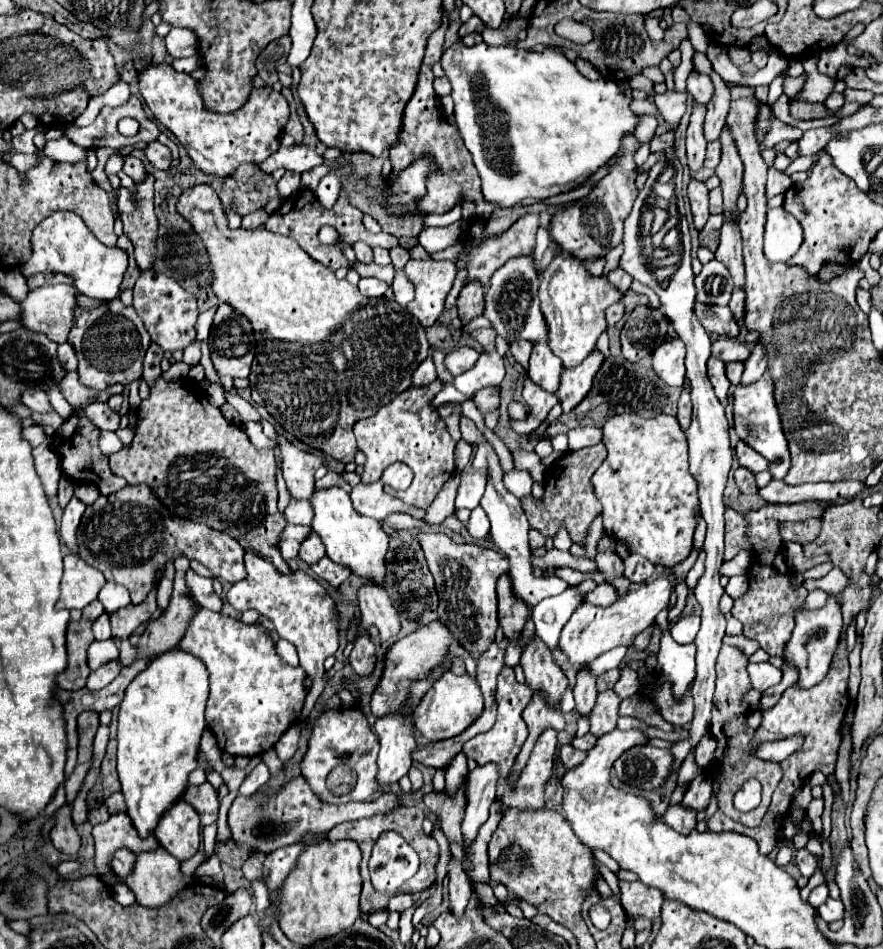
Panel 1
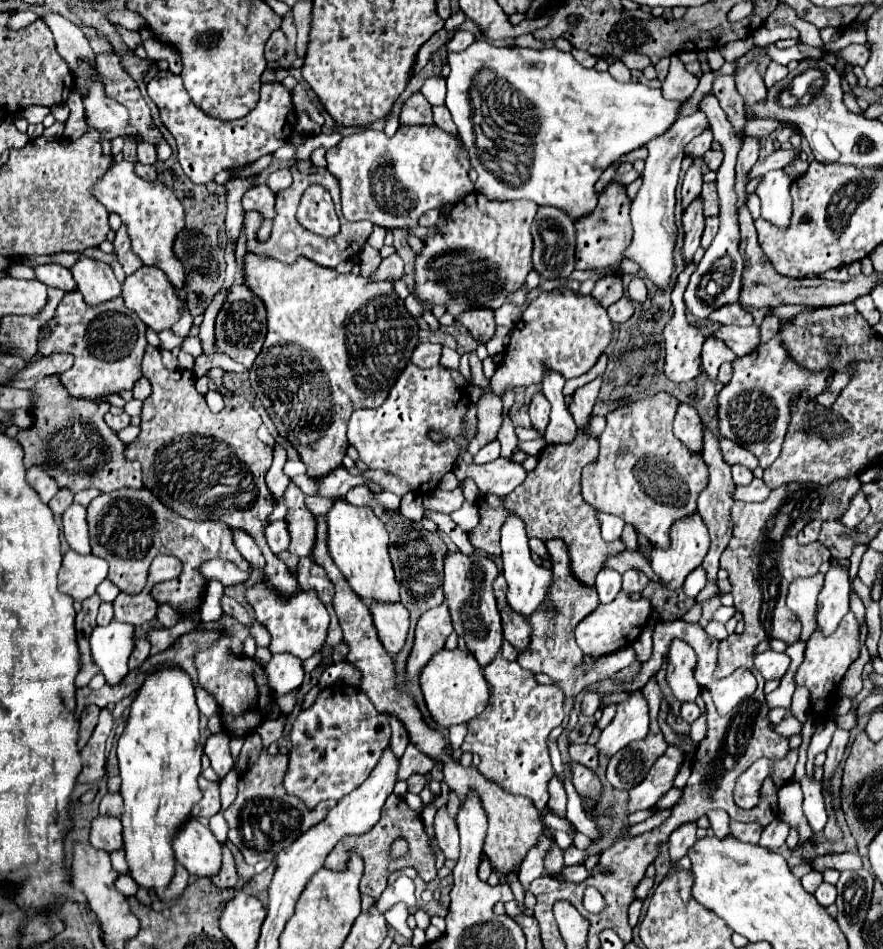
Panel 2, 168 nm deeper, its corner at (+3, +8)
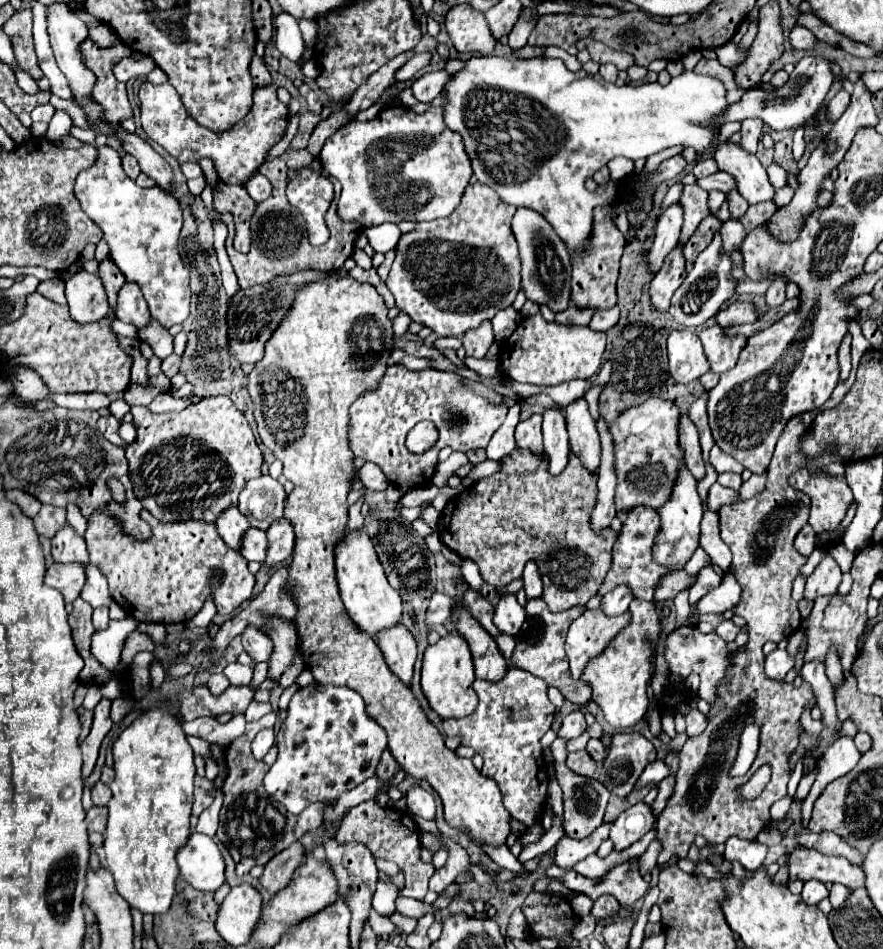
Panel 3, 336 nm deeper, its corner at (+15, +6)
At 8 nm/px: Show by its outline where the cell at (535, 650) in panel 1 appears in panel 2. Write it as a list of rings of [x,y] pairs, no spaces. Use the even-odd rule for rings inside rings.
[[[499,574],[493,582],[493,590],[497,596],[497,606],[503,618],[503,636],[507,642],[511,642],[519,652],[523,652],[529,646],[529,636],[531,636],[531,624],[527,620],[527,616],[521,616],[519,612],[513,612],[513,608],[509,608],[507,600],[505,600],[505,592],[507,592],[507,584],[505,578]]]

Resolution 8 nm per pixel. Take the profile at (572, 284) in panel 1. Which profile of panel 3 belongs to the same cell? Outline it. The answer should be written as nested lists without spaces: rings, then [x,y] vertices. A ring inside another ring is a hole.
[[[541,314],[525,318],[517,330],[509,336],[505,346],[501,348],[501,368],[505,378],[523,382],[523,384],[535,384],[535,386],[557,386],[567,380],[589,380],[593,374],[599,372],[601,360],[605,352],[605,334],[593,332],[589,326],[559,326],[555,322],[545,322]]]

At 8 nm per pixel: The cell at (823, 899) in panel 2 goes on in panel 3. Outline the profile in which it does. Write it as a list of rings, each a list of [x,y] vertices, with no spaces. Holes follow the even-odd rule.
[[[809,880],[809,882],[805,882],[801,896],[807,904],[819,904],[823,898],[827,898],[827,894],[829,894],[829,890],[825,888],[825,884],[821,884],[817,880]]]

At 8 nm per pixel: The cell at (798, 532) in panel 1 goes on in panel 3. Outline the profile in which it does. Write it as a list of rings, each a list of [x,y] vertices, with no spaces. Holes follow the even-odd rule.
[[[805,524],[805,528],[797,534],[795,538],[795,548],[799,550],[799,554],[809,556],[815,550],[815,532],[811,530],[809,524]]]

